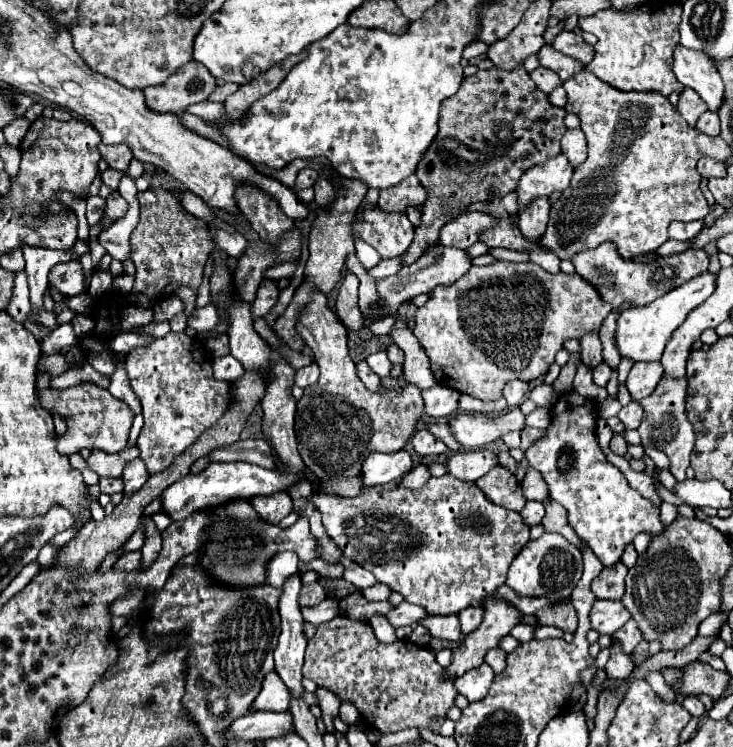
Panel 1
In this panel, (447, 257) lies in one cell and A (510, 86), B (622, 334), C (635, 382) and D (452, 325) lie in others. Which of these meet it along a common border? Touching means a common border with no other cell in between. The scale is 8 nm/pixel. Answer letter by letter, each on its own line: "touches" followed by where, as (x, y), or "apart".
A: touches (415, 260)
B: apart
C: apart
D: touches (452, 283)

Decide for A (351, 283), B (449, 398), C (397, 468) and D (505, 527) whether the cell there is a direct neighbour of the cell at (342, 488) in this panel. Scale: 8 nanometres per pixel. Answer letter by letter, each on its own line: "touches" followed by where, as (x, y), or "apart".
A: touches (343, 324)
B: touches (423, 403)
C: touches (378, 451)
D: touches (338, 495)

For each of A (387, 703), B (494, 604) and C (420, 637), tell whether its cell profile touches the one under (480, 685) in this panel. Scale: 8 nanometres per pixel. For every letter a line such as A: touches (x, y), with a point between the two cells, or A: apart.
A: touches (455, 686)
B: touches (469, 670)
C: apart

